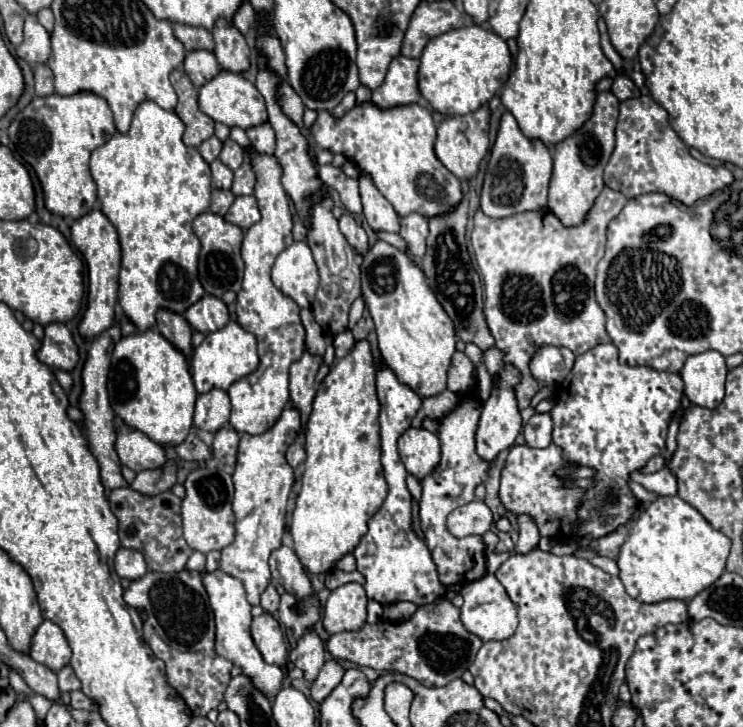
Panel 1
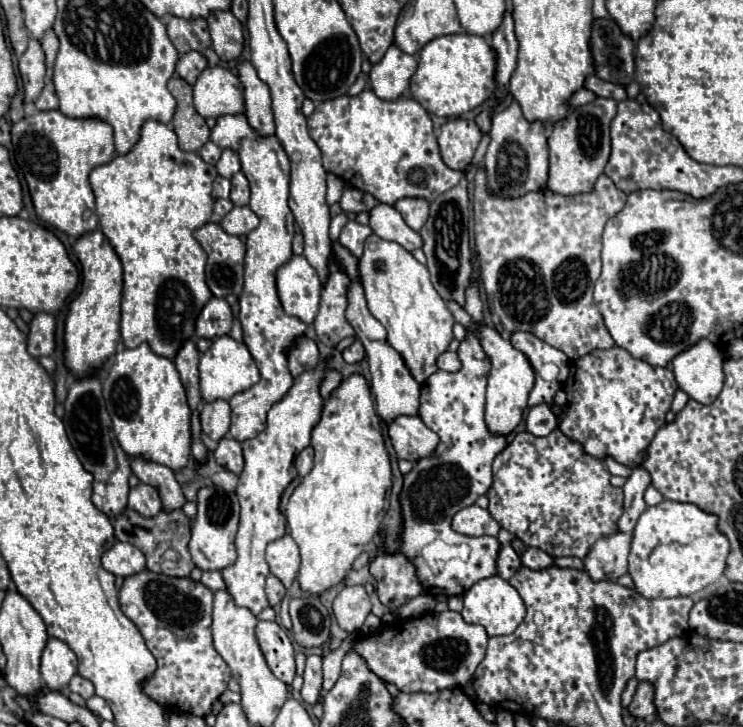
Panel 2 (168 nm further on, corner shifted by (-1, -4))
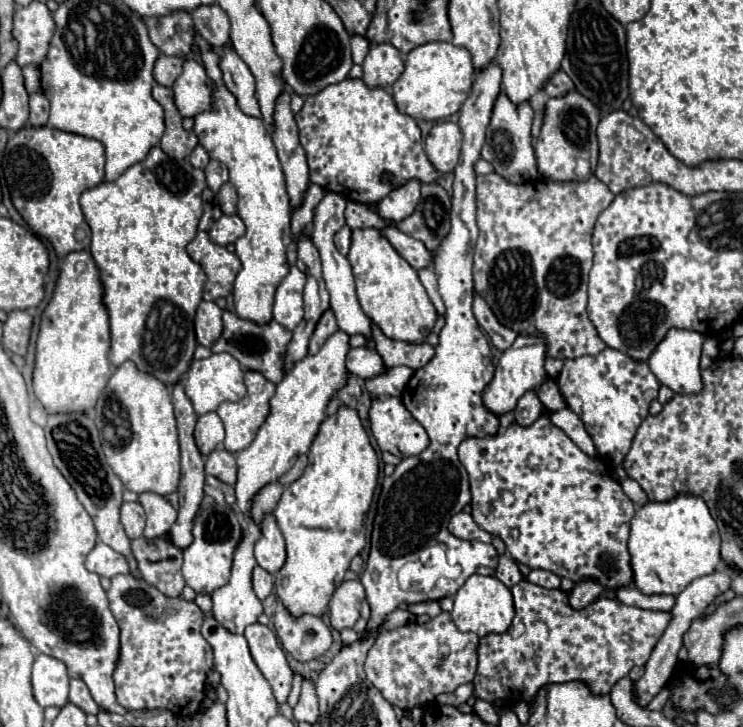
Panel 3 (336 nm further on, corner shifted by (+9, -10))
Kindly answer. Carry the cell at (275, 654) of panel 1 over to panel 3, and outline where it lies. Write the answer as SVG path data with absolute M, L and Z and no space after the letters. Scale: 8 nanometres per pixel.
M251 624L245 628L245 638L249 642L251 656L265 680L271 684L277 702L285 702L291 690L293 670L287 664L285 652L277 642L275 632L263 624Z

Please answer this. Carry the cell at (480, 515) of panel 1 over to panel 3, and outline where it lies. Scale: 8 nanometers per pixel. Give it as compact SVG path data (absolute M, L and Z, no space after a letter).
M459 512L449 522L449 532L461 540L479 540L479 542L491 542L491 534L481 530L473 516L467 512Z

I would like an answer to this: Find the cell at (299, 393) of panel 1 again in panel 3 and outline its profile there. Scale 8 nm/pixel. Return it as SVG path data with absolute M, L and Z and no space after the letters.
M223 312L223 334L213 344L211 350L213 352L229 352L241 364L243 370L257 370L267 380L277 384L285 376L285 354L287 354L287 346L289 346L291 338L293 338L291 332L277 322L259 326L249 320L241 320L231 312Z

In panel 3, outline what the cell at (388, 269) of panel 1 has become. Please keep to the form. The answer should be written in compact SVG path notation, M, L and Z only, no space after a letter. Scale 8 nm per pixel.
M377 228L353 230L349 262L353 266L353 276L357 284L357 296L363 312L373 324L391 340L401 340L407 344L425 344L427 336L433 332L437 312L429 300L423 284L419 282L417 270L403 260L397 250L379 236Z

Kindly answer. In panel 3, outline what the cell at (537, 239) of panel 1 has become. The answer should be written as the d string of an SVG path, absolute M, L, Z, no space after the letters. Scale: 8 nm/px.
M487 174L487 176L477 176L477 226L479 226L479 238L475 246L475 264L473 264L473 280L475 280L475 292L489 304L491 312L497 316L497 320L511 328L513 332L521 336L539 336L547 344L547 358L579 358L585 354L599 354L607 346L605 342L597 336L597 330L593 328L589 316L587 316L587 274L593 264L593 250L591 250L591 234L593 226L599 218L599 214L613 202L613 194L601 180L591 176L587 182L581 184L549 184L545 180L535 180L527 184L509 184L505 178L497 174Z

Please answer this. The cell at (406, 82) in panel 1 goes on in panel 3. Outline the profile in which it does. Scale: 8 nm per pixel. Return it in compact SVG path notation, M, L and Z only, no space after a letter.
M377 44L363 62L363 82L369 88L389 88L405 70L401 52L391 44Z

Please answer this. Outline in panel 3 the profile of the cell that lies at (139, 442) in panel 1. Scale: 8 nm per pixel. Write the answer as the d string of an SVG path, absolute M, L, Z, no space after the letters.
M143 492L139 494L139 502L145 508L147 514L147 526L145 526L145 538L157 538L171 530L173 522L177 520L177 510L169 504L169 500L155 492Z

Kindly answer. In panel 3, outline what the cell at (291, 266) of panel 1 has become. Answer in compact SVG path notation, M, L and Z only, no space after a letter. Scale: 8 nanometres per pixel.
M291 266L289 274L277 286L273 320L287 330L295 330L295 326L303 320L303 286L305 274L297 266Z

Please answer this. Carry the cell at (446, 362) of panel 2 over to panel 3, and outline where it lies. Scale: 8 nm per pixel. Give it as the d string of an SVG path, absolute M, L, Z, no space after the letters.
M373 324L373 336L375 336L375 348L387 368L403 364L409 366L411 370L419 370L435 356L435 348L429 344L415 346L415 344L397 344L395 340L385 340L385 336L381 336L381 330L375 324Z

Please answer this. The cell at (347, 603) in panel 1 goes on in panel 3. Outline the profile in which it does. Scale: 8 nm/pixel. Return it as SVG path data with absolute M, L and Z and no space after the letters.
M359 580L343 582L335 590L329 602L329 620L337 632L355 626L355 622L359 620L359 608L363 598L365 598L365 590Z

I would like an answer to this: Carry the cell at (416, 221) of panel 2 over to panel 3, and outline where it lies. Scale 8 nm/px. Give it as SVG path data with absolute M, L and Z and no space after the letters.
M411 180L409 184L385 196L385 200L377 204L377 214L389 222L401 222L413 214L419 198L421 198L421 184L417 180Z

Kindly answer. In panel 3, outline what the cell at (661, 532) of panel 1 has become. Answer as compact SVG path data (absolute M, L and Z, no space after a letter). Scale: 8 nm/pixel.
M677 496L671 502L647 502L631 520L629 554L633 584L647 596L677 596L695 578L713 574L721 562L719 532L707 504L699 496Z

